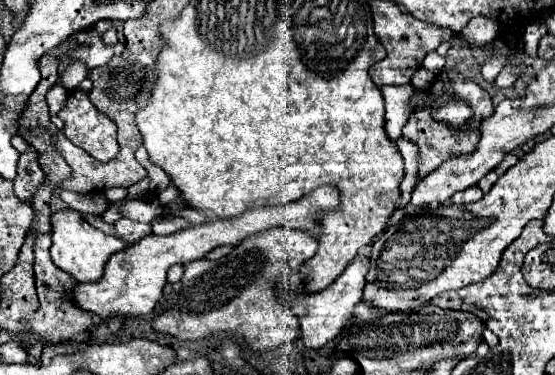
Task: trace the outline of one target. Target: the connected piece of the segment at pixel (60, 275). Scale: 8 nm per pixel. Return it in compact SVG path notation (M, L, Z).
M43 234L35 240L35 280L37 280L37 296L41 302L41 308L29 316L27 324L29 330L37 336L41 336L47 344L59 344L59 342L73 342L77 340L77 336L87 336L93 328L95 328L95 316L91 312L85 312L81 308L77 308L73 302L69 302L65 298L65 292L69 288L73 288L77 282L63 272L61 268L57 268L53 264L53 260L49 258L49 246L51 246L51 234Z

